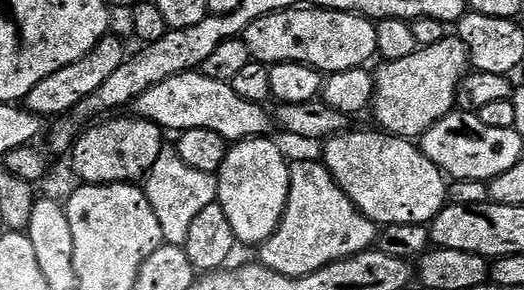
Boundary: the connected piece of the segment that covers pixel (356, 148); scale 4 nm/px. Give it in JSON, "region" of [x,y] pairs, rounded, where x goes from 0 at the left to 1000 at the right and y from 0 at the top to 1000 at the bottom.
{"region":[[[677,441],[670,452],[653,455],[645,462],[643,472],[628,472],[615,500],[615,514],[618,514],[615,566],[626,579],[630,603],[645,631],[645,645],[653,645],[653,659],[660,659],[660,672],[668,690],[672,690],[676,703],[679,703],[679,710],[708,755],[708,762],[716,762],[719,779],[731,783],[735,776],[750,776],[752,769],[790,769],[792,776],[817,776],[823,769],[836,738],[842,734],[847,710],[857,703],[857,628],[851,621],[851,600],[847,600],[847,593],[844,593],[844,586],[840,586],[815,534],[811,534],[809,517],[802,510],[800,497],[788,493],[777,472],[750,472],[748,462],[731,452],[708,459],[702,445],[676,445]]]}

